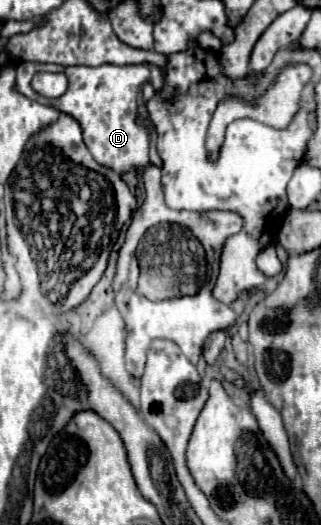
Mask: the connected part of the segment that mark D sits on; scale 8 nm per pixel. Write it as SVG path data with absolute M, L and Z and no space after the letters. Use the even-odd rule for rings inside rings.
M20 62L16 66L16 88L30 100L40 104L54 106L56 110L78 120L84 136L84 144L100 166L106 166L118 174L136 170L140 176L148 168L148 132L144 126L136 124L136 108L142 86L148 82L148 66L114 66L102 64L98 68L90 66L52 66L52 64L34 64ZM36 72L64 72L68 78L68 90L54 100L48 100L32 90L30 82Z

